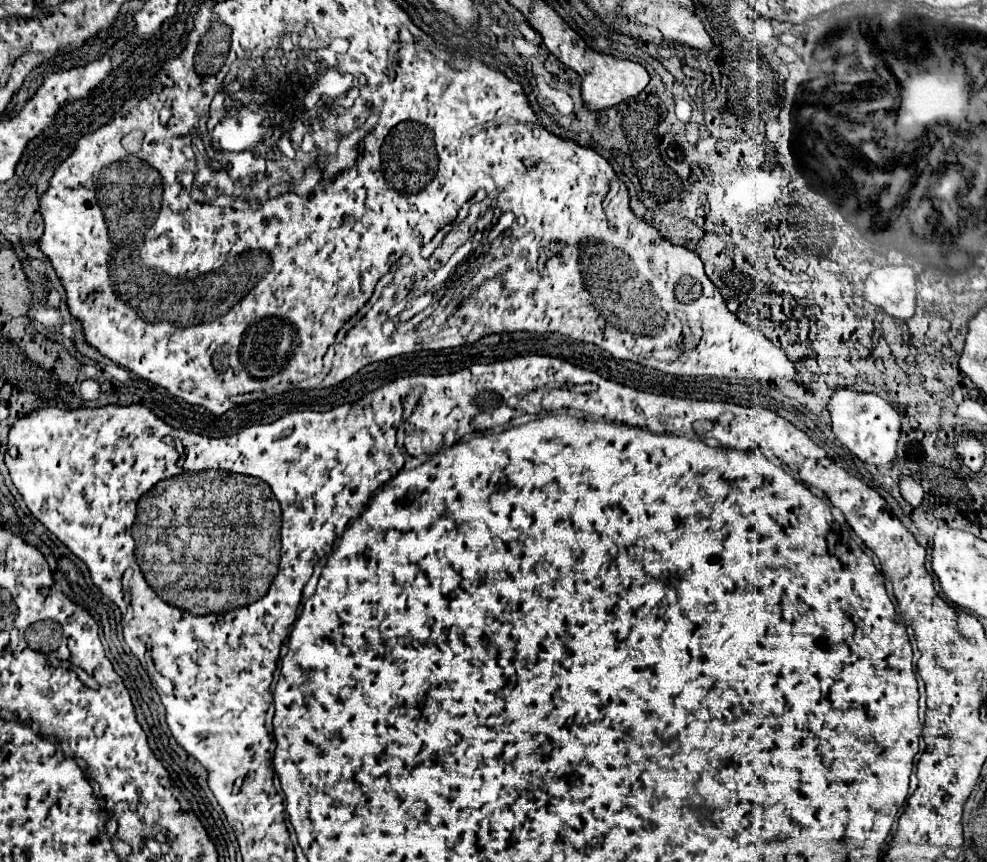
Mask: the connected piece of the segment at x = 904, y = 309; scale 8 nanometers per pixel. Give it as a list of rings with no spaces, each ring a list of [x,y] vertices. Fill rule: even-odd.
[[[880,267],[864,285],[866,299],[882,307],[896,319],[908,319],[914,315],[916,303],[916,275],[910,267]]]

